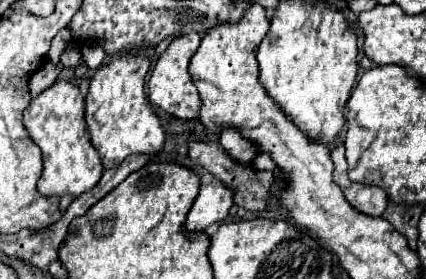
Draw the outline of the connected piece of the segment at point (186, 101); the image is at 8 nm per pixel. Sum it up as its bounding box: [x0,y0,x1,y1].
[147,34,201,120]

